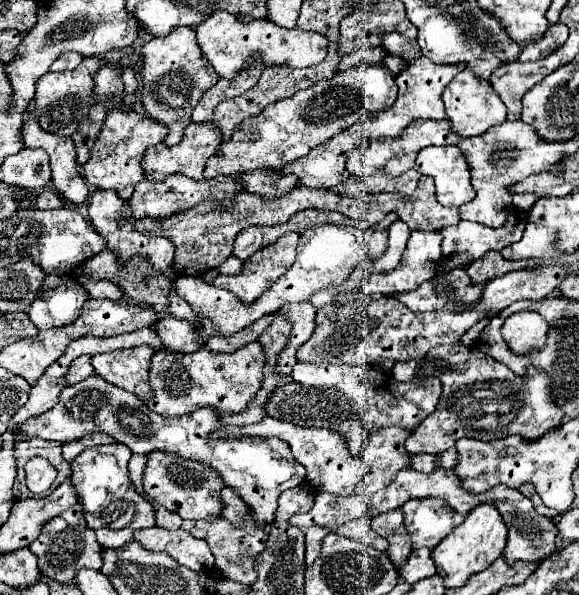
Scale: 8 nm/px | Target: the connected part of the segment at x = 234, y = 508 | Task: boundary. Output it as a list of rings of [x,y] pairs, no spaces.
[[[224,486],[220,490],[218,498],[222,498],[222,516],[226,520],[230,520],[232,524],[236,524],[236,526],[242,524],[242,520],[248,514],[248,506],[242,502],[242,498],[232,488],[228,488],[228,486]]]

